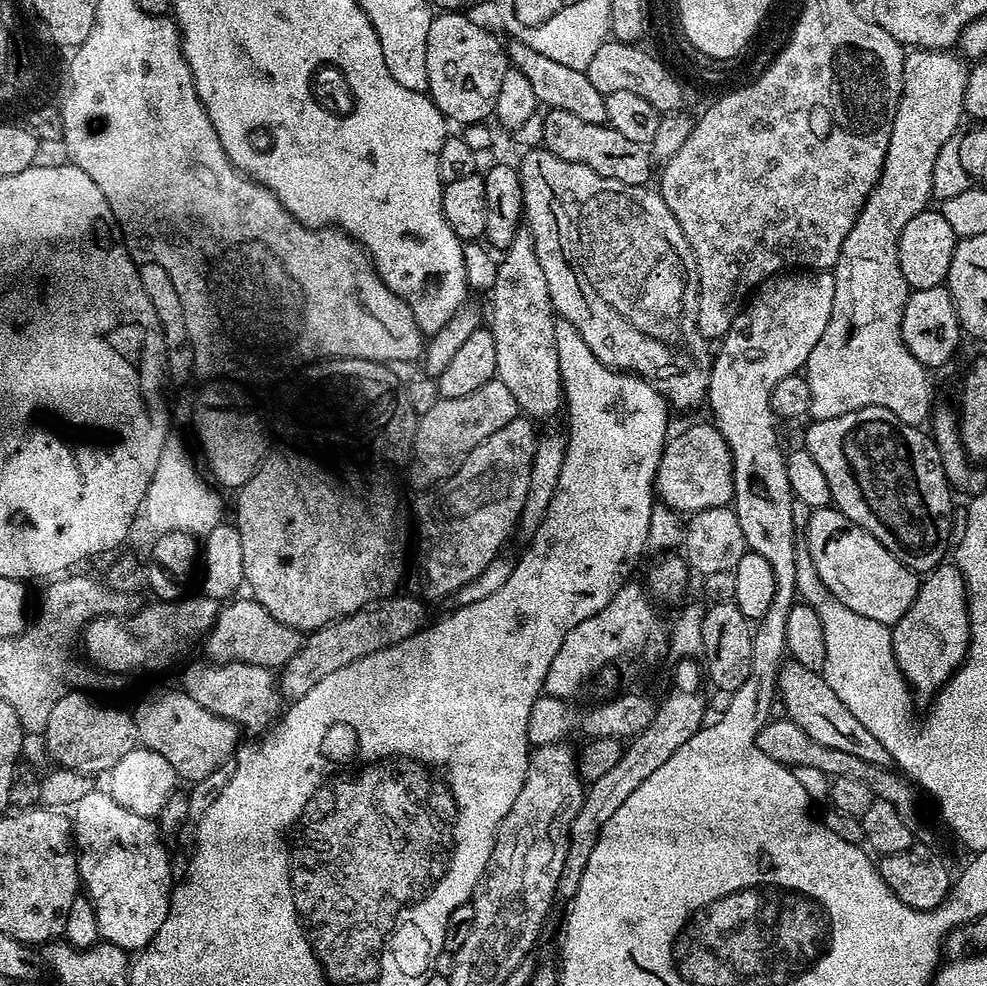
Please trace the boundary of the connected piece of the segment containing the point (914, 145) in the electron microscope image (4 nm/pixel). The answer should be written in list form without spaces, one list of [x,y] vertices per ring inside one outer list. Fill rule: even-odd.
[[[912,48],[905,55],[904,85],[898,102],[898,110],[894,114],[894,126],[890,130],[890,146],[886,150],[882,174],[878,178],[874,190],[870,190],[850,234],[846,234],[846,242],[842,242],[840,257],[834,269],[834,310],[830,310],[830,322],[826,322],[826,330],[822,330],[822,338],[818,338],[818,346],[814,346],[814,350],[810,350],[810,358],[806,365],[806,379],[810,386],[810,416],[812,420],[838,418],[850,410],[862,410],[862,406],[882,406],[886,410],[890,410],[890,414],[902,418],[902,422],[920,426],[923,425],[923,420],[925,423],[929,419],[930,413],[933,411],[932,388],[928,385],[929,369],[924,368],[922,362],[918,362],[918,358],[914,358],[914,354],[910,354],[910,350],[906,350],[906,342],[902,342],[902,310],[906,310],[910,289],[906,278],[902,278],[902,266],[898,266],[898,246],[896,243],[902,234],[902,226],[906,226],[906,222],[910,222],[910,218],[914,218],[914,214],[925,211],[929,207],[928,200],[933,199],[932,175],[934,174],[934,161],[938,159],[938,150],[942,150],[942,146],[946,146],[946,142],[954,139],[957,135],[956,127],[959,126],[960,119],[965,119],[964,94],[968,81],[969,65],[963,64],[963,62],[965,63],[955,51],[939,48]]]

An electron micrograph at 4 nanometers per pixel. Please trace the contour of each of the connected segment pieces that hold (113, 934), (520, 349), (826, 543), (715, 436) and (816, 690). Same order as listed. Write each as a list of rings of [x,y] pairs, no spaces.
[[[108,794],[89,795],[87,800],[75,805],[75,812],[76,869],[80,871],[80,882],[86,898],[92,903],[100,940],[122,948],[129,954],[139,953],[154,938],[154,934],[158,934],[162,922],[166,922],[168,904],[172,900],[174,879],[172,880],[172,864],[168,861],[167,850],[164,849],[165,841],[159,831],[150,826],[149,821],[138,814],[130,814],[130,810],[118,806],[118,802],[114,802]]]
[[[521,226],[514,234],[514,242],[510,242],[510,246],[503,249],[496,265],[496,277],[490,299],[492,299],[490,327],[494,334],[494,355],[498,357],[497,377],[514,394],[525,417],[539,422],[552,420],[559,412],[561,415],[564,387],[558,370],[558,349],[554,347],[554,326],[558,317],[552,307],[550,286],[546,286],[546,274],[542,270],[540,255],[536,253],[536,239],[532,237],[531,227]]]
[[[834,506],[818,508],[807,513],[808,525],[803,525],[802,538],[808,543],[810,558],[814,558],[814,576],[825,584],[842,606],[850,606],[854,614],[874,618],[874,622],[893,625],[910,610],[920,589],[921,577],[907,568],[874,534],[866,534],[862,526],[850,522]]]
[[[715,423],[692,424],[685,432],[671,437],[662,450],[662,458],[658,462],[654,492],[662,504],[679,514],[691,514],[710,510],[711,508],[726,508],[734,500],[734,470],[732,455],[726,446],[726,438],[716,429]]]
[[[789,659],[780,666],[780,673],[776,676],[776,690],[779,703],[784,703],[784,708],[788,711],[785,712],[787,719],[802,726],[802,730],[806,730],[814,742],[822,742],[822,746],[834,750],[846,750],[846,754],[858,754],[862,762],[885,766],[893,763],[886,746],[882,746],[882,742],[878,742],[878,738],[874,738],[874,734],[870,734],[870,730],[866,730],[866,726],[862,726],[862,722],[858,722],[850,710],[846,710],[842,698],[830,690],[821,673],[806,670],[806,666]]]

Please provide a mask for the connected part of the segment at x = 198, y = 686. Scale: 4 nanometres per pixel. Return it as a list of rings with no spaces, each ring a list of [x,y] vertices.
[[[246,662],[203,663],[190,665],[184,672],[182,684],[182,691],[190,698],[194,698],[198,706],[221,716],[223,720],[229,720],[241,733],[264,734],[277,723],[282,712],[282,693],[273,669],[250,666]]]

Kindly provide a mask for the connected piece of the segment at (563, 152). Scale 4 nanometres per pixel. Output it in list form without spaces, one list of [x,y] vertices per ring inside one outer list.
[[[549,108],[543,114],[544,125],[540,128],[541,134],[544,135],[543,147],[558,154],[558,158],[566,162],[578,162],[582,166],[590,166],[590,170],[602,174],[602,178],[614,178],[630,186],[647,185],[651,181],[648,180],[651,176],[653,179],[654,157],[645,145],[618,134],[618,130],[609,128],[607,124],[586,122],[583,118],[570,114],[570,110]]]

